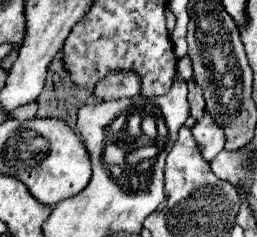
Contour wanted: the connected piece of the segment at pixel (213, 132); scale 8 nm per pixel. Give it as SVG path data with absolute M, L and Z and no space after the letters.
M207 112L193 126L193 138L199 146L199 152L201 152L203 160L207 160L207 162L211 162L219 154L219 150L223 150L223 144L225 144L223 130L215 124L215 120Z

